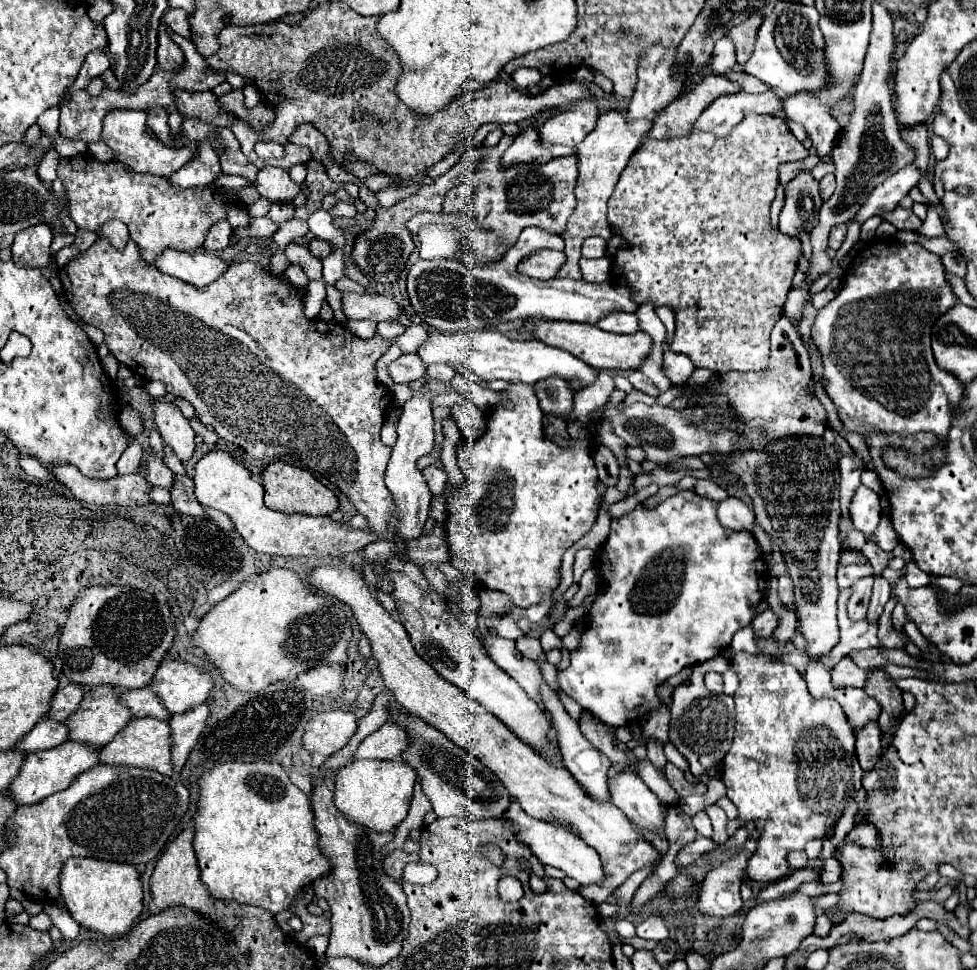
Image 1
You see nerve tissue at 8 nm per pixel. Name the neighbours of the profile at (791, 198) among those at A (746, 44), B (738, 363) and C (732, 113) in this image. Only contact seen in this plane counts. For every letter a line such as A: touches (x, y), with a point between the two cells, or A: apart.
A: apart
B: touches (786, 234)
C: apart

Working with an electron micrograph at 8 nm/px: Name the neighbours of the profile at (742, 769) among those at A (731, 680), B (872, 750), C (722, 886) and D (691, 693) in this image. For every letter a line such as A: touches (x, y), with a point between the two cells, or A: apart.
A: touches (738, 679)
B: touches (856, 753)
C: touches (752, 852)
D: touches (729, 747)

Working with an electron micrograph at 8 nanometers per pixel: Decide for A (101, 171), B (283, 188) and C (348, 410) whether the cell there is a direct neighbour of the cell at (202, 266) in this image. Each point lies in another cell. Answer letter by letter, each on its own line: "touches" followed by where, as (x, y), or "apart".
A: touches (175, 249)
B: apart
C: touches (189, 283)

